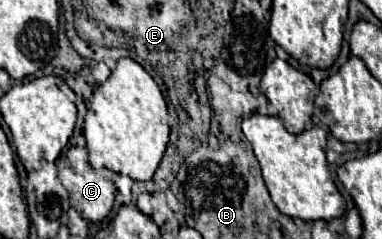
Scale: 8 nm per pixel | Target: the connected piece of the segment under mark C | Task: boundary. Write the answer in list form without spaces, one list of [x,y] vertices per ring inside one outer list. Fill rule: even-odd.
[[[81,147],[67,149],[67,159],[65,159],[63,169],[59,171],[59,181],[69,191],[71,205],[81,213],[83,219],[87,219],[91,223],[99,223],[99,221],[107,219],[107,215],[113,209],[113,201],[115,201],[113,173],[109,169],[93,169],[87,161],[87,149],[81,149]]]

